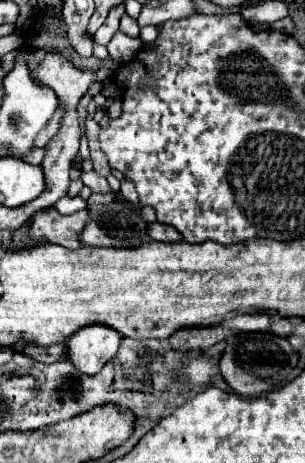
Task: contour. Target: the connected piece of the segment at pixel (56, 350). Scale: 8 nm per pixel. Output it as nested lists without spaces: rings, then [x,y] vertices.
[[[53,344],[53,346],[25,346],[23,352],[27,356],[31,356],[33,360],[37,362],[43,362],[43,364],[51,364],[51,362],[59,362],[59,360],[65,360],[65,346],[63,344]]]

